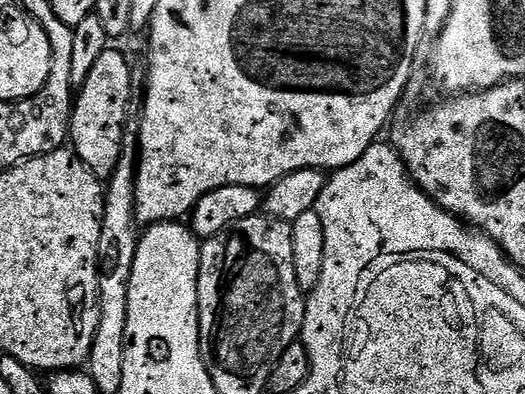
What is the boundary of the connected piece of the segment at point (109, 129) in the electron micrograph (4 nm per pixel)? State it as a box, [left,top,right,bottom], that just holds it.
[70,47,133,177]

